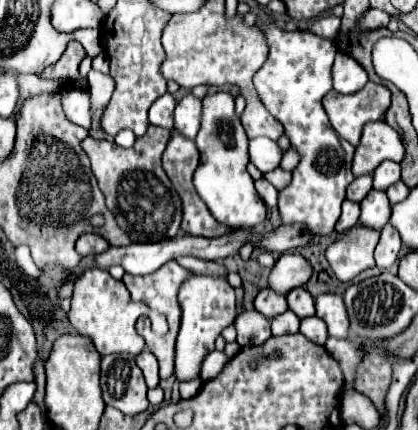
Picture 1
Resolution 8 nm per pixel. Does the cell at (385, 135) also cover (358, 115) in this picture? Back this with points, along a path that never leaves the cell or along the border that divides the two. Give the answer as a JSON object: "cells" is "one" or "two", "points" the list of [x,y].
{"cells":"two","points":[[355,147],[358,147],[364,126],[368,122],[384,119]]}

